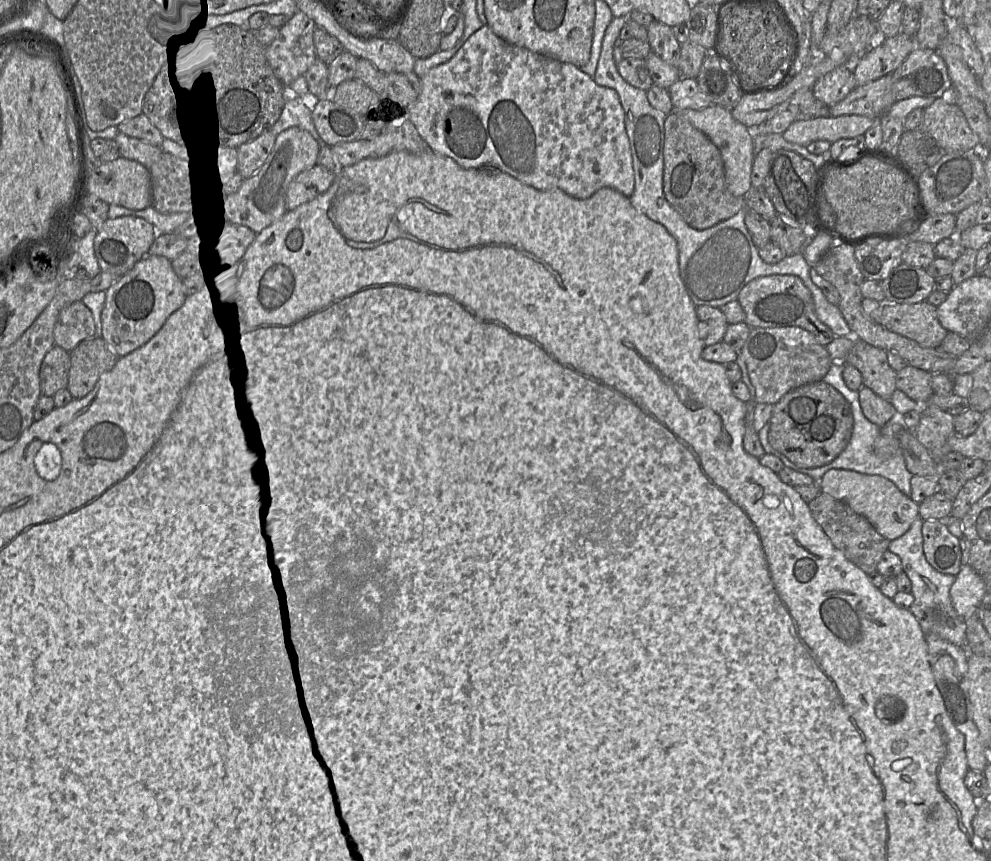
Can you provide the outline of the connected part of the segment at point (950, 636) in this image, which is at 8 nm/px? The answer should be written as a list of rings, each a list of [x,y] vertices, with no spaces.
[[[918,517],[905,534],[890,541],[888,550],[900,557],[903,571],[911,581],[914,601],[909,610],[919,622],[924,634],[935,634],[960,648],[965,648],[965,618],[956,612],[949,594],[956,576],[940,573],[927,562],[923,551],[923,521]]]

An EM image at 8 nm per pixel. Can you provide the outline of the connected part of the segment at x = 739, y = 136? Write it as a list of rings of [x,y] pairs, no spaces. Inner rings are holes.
[[[714,103],[701,110],[685,109],[676,110],[676,112],[703,132],[719,149],[729,192],[735,197],[744,197],[752,187],[750,175],[754,159],[754,147],[751,129],[733,118],[729,110]]]

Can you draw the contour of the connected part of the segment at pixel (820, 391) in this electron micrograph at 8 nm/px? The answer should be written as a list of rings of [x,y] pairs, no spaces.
[[[823,380],[797,387],[773,404],[768,441],[777,451],[802,468],[832,462],[849,443],[854,426],[847,399]]]

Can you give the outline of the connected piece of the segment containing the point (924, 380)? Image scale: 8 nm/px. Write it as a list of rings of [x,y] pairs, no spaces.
[[[908,365],[897,372],[896,387],[907,394],[912,400],[918,403],[927,403],[934,394],[932,377],[932,373]]]

